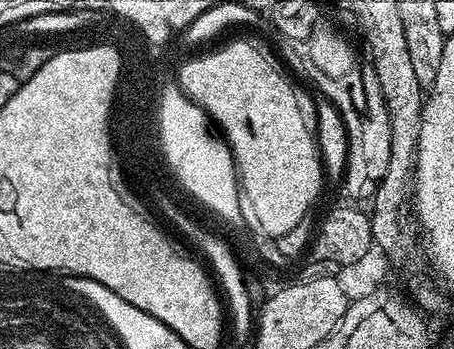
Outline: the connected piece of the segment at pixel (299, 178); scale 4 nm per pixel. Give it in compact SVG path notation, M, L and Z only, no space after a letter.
M230 42L211 54L196 57L177 67L178 83L190 90L190 94L194 94L194 98L198 98L198 102L202 102L202 106L226 126L226 134L230 134L226 145L230 147L237 171L240 212L245 229L254 230L255 235L266 234L272 239L283 236L311 213L310 205L317 200L324 183L322 160L318 156L311 123L307 115L306 118L302 115L302 106L285 76L252 43Z

